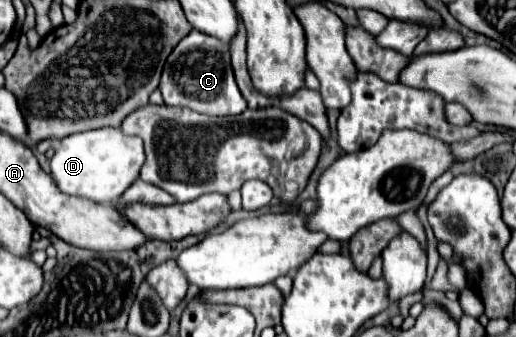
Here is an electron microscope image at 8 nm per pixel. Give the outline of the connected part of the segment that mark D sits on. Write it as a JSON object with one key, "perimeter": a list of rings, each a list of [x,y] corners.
{"perimeter":[[[95,129],[63,137],[55,145],[55,155],[49,163],[51,177],[59,191],[77,195],[95,203],[115,203],[125,189],[139,177],[145,161],[143,141],[139,137],[123,135],[121,129]]]}

